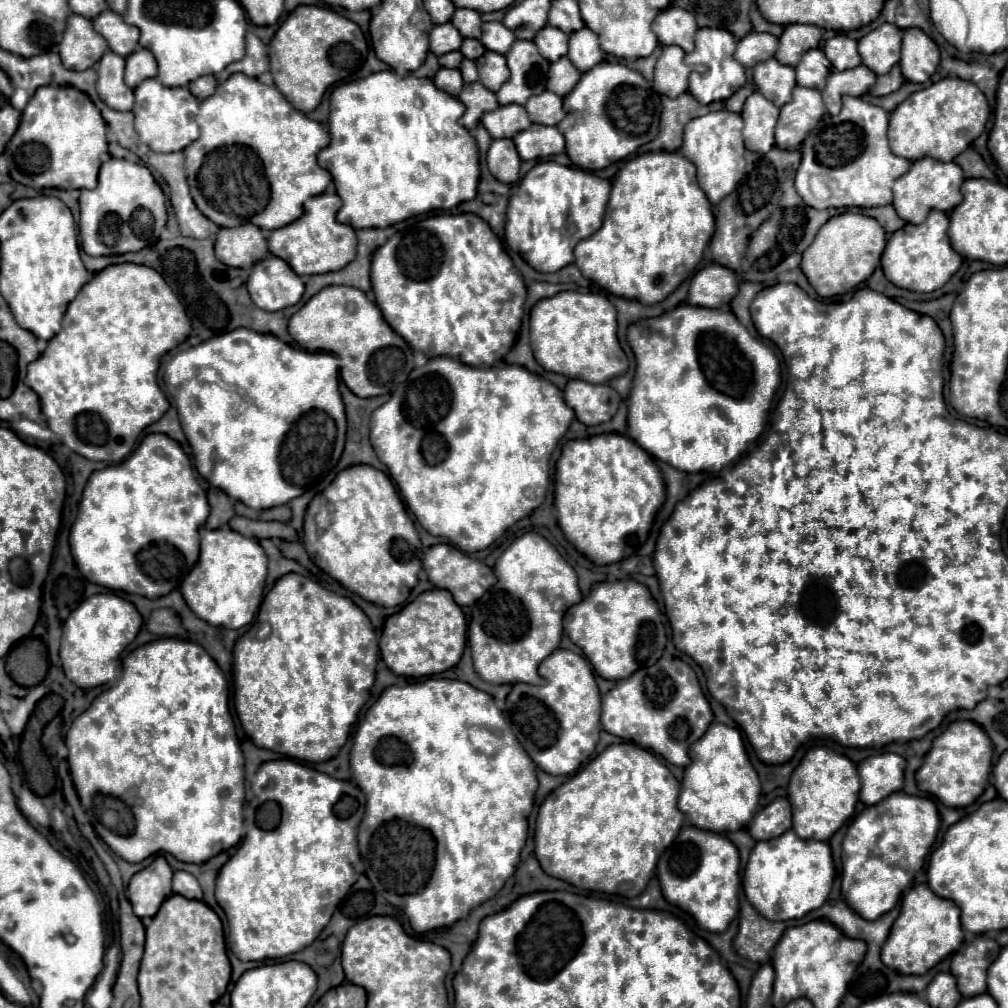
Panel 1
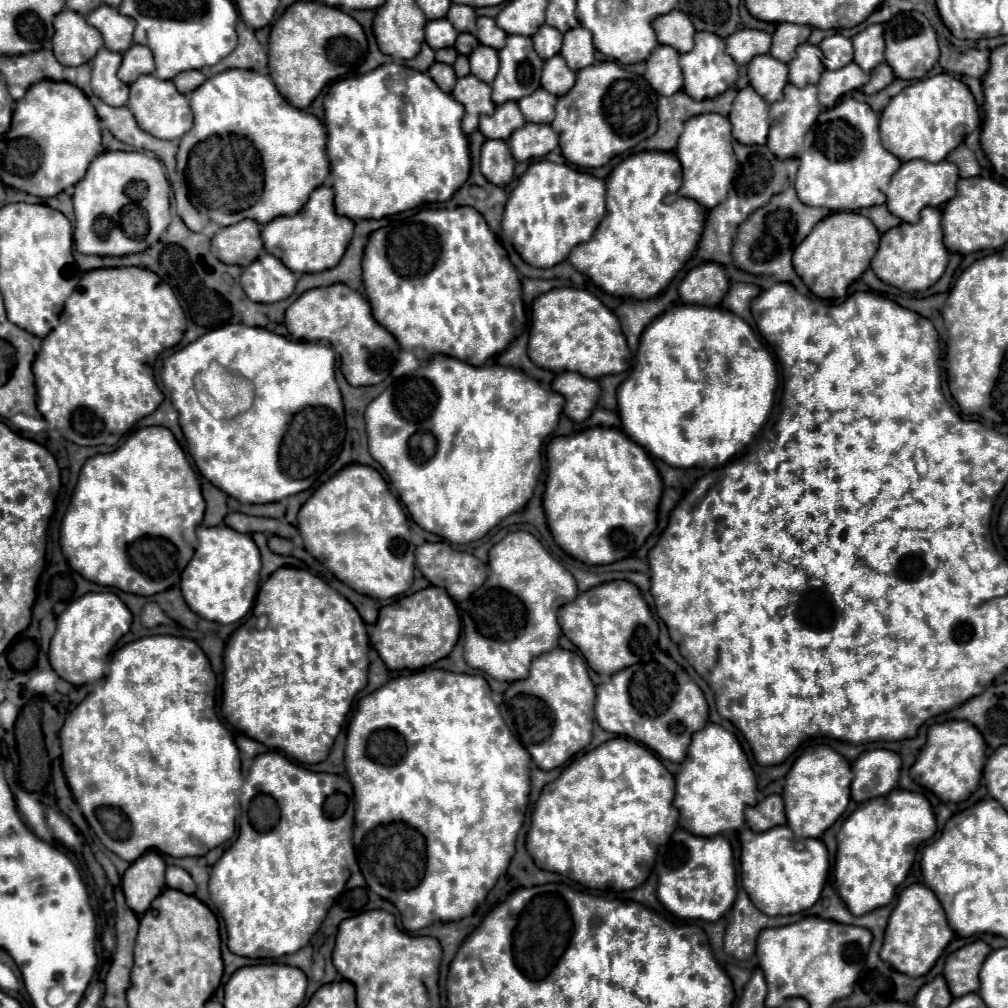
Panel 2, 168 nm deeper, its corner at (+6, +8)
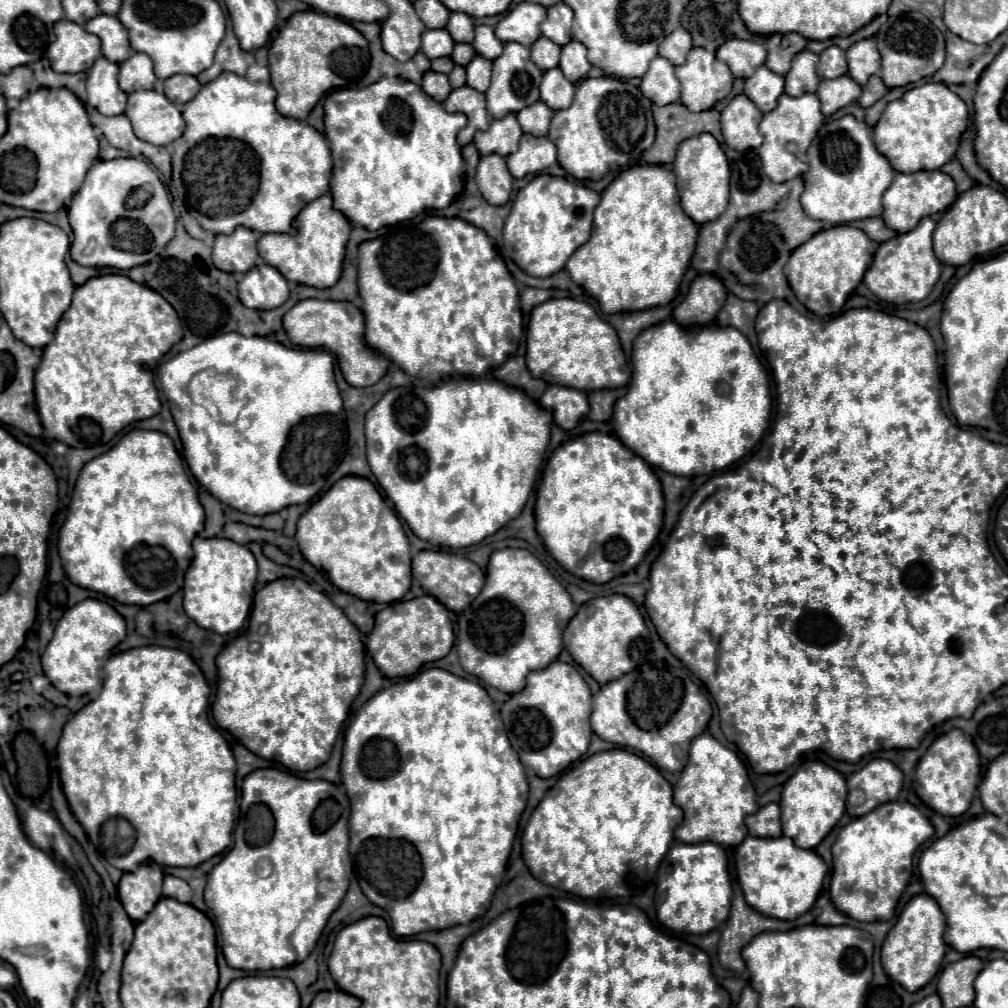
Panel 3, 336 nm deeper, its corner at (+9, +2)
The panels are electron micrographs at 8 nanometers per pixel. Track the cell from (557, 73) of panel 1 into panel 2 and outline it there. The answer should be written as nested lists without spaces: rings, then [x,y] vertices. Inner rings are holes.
[[[560,54],[548,58],[544,62],[542,70],[542,88],[548,90],[550,94],[566,94],[572,88],[572,82],[576,80],[576,74],[568,68],[564,58]]]

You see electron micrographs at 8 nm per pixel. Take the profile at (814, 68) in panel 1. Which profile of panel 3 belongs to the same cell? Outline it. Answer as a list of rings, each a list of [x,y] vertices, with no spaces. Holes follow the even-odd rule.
[[[803,50],[793,58],[793,66],[785,76],[785,94],[801,96],[805,92],[815,92],[819,76],[815,72],[817,54]]]

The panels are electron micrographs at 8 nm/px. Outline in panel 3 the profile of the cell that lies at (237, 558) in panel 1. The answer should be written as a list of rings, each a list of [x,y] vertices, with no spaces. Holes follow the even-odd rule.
[[[195,538],[193,540],[195,558],[185,572],[183,584],[183,608],[197,626],[213,630],[217,634],[237,632],[251,610],[257,562],[247,546],[241,546],[227,538]]]

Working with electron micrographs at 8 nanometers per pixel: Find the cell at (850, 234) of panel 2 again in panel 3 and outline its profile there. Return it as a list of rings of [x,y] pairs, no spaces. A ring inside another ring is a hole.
[[[841,224],[829,230],[817,232],[797,250],[793,250],[789,262],[785,264],[785,276],[797,300],[817,316],[839,314],[845,300],[855,292],[857,284],[863,280],[865,270],[873,262],[877,242],[869,240],[859,228]]]

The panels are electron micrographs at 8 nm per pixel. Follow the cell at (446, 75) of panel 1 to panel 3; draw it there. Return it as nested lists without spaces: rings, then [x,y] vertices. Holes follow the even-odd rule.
[[[429,70],[425,76],[423,76],[423,82],[421,82],[421,88],[427,96],[431,96],[433,100],[437,102],[445,102],[445,98],[449,96],[451,92],[451,86],[449,86],[449,80],[445,74],[439,74],[439,72],[433,72]]]

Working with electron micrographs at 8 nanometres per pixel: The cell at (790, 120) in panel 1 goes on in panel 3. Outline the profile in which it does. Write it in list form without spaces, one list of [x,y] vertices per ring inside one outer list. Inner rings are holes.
[[[787,94],[779,96],[777,108],[765,114],[761,120],[763,144],[761,148],[757,148],[757,154],[763,164],[763,172],[769,176],[771,182],[783,184],[787,180],[793,180],[795,176],[803,176],[809,170],[809,166],[799,158],[799,154],[809,148],[817,130],[823,124],[823,118],[825,116],[821,114],[821,104],[819,104],[817,94],[803,94],[797,98],[787,96]]]

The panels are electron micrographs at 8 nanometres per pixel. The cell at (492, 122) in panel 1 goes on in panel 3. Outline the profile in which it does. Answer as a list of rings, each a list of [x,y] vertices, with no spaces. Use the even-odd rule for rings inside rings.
[[[509,114],[501,120],[493,120],[489,130],[477,132],[473,144],[481,156],[487,156],[487,154],[509,156],[517,152],[517,144],[521,136],[523,132],[521,132],[521,126],[517,124],[515,114]]]

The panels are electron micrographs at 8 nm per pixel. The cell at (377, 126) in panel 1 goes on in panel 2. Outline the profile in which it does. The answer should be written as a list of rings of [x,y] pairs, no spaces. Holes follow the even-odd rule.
[[[390,62],[362,76],[336,80],[324,98],[324,110],[328,130],[326,156],[336,192],[336,214],[340,216],[350,220],[378,220],[418,208],[420,204],[446,202],[468,180],[470,150],[466,134],[460,128],[464,106],[450,94],[444,94],[426,72]]]

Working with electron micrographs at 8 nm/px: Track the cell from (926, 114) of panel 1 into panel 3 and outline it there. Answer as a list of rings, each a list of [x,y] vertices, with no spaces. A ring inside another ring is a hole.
[[[929,82],[887,104],[873,128],[873,142],[897,172],[939,170],[955,156],[961,134],[967,130],[967,116],[967,106],[957,94],[945,84]]]

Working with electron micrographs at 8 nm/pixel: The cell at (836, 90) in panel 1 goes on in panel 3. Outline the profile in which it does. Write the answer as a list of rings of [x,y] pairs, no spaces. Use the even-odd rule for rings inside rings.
[[[839,76],[837,80],[821,80],[817,96],[821,100],[821,112],[831,116],[839,108],[855,102],[861,96],[861,86],[851,76]]]

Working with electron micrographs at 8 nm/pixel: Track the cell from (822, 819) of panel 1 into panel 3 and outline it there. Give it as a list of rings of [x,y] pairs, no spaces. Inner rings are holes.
[[[815,760],[805,762],[783,786],[779,806],[781,809],[781,822],[783,834],[789,836],[799,848],[813,850],[841,820],[845,812],[847,800],[847,786],[845,776],[833,770],[831,766]]]

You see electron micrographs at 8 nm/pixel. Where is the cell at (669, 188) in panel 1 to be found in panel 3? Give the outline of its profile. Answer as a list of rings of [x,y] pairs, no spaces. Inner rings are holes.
[[[633,166],[621,172],[601,194],[601,202],[595,208],[591,238],[573,252],[565,268],[571,274],[571,280],[585,288],[585,292],[599,302],[605,314],[647,310],[665,306],[679,294],[679,284],[693,256],[695,240],[697,226],[689,216],[685,216],[685,212],[681,212],[673,172],[665,166]]]

